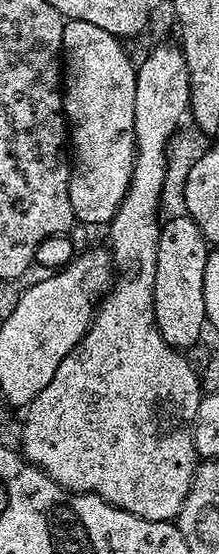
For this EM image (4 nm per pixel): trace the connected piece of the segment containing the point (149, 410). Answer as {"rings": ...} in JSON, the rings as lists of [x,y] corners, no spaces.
{"rings":[[[176,43],[161,44],[158,48],[151,49],[146,54],[145,61],[136,65],[136,70],[135,122],[133,123],[133,152],[135,155],[131,160],[133,173],[131,174],[131,182],[125,191],[123,202],[117,207],[117,212],[107,224],[107,229],[109,228],[107,251],[113,261],[115,279],[110,284],[109,291],[105,293],[100,303],[96,305],[93,321],[89,324],[85,337],[73,347],[71,354],[67,354],[67,358],[63,358],[63,362],[59,362],[59,370],[55,370],[55,378],[51,378],[51,382],[47,382],[44,390],[27,405],[26,412],[29,413],[26,414],[25,425],[21,428],[21,444],[19,443],[19,448],[29,463],[46,472],[56,484],[69,489],[70,492],[92,492],[93,495],[103,498],[107,503],[114,504],[117,508],[128,508],[130,512],[136,512],[137,515],[148,520],[168,520],[173,522],[176,521],[177,516],[180,514],[180,508],[188,496],[194,472],[196,472],[199,465],[199,457],[193,441],[193,423],[195,422],[195,410],[199,410],[203,389],[201,389],[200,382],[197,381],[196,374],[193,373],[192,366],[181,357],[184,355],[178,349],[171,347],[157,329],[155,314],[153,313],[152,289],[155,286],[157,240],[161,237],[161,224],[159,219],[157,220],[157,214],[159,214],[160,209],[160,192],[163,190],[165,171],[168,166],[167,155],[169,155],[170,141],[179,132],[177,123],[183,118],[186,119],[189,110],[191,81],[185,56],[181,53],[181,49]]]}

